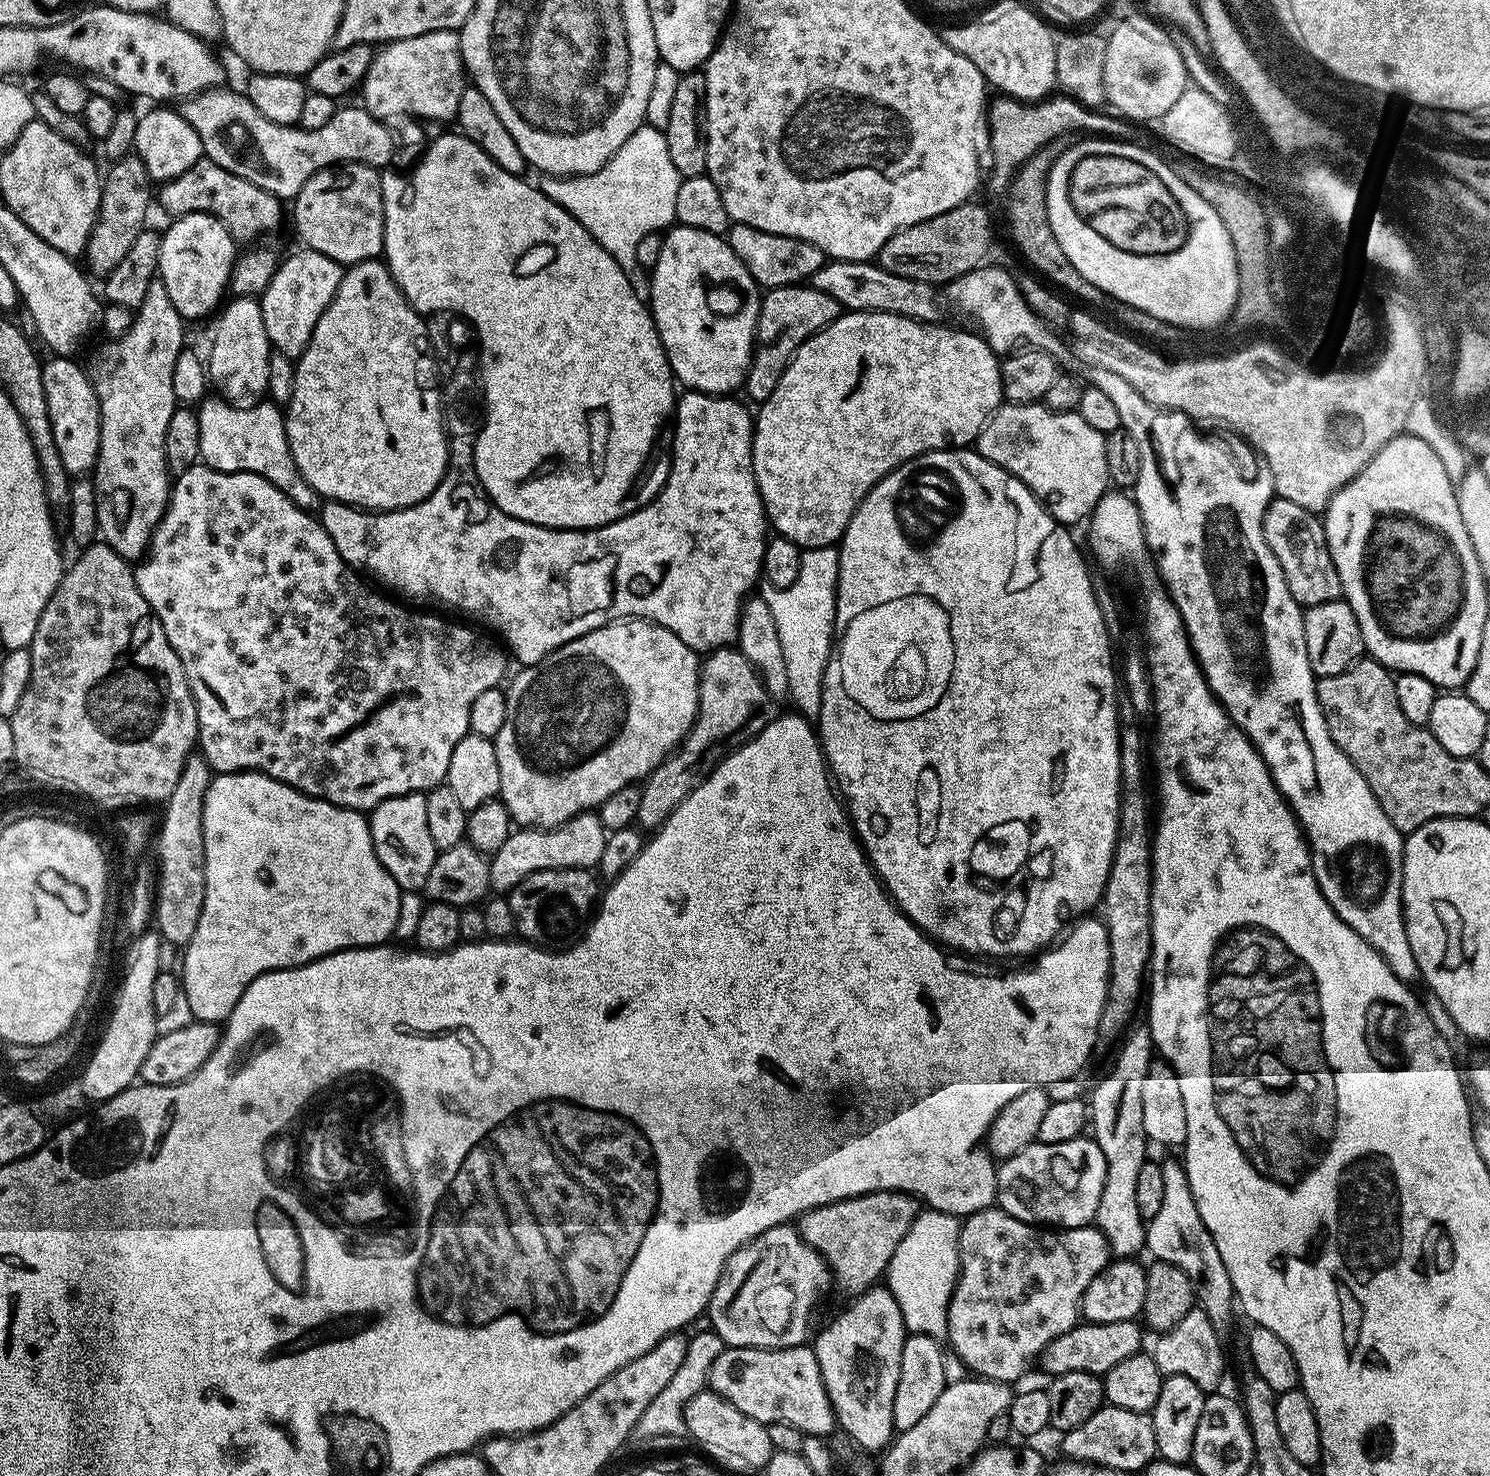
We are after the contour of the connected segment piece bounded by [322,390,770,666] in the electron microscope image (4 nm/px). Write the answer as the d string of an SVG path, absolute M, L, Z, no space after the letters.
M685 391L674 405L674 423L670 429L672 438L672 465L664 487L653 500L629 516L603 524L600 528L547 528L530 522L522 522L510 514L503 512L497 504L480 487L480 479L471 466L453 463L448 473L442 478L440 485L422 502L409 508L395 508L389 512L374 512L367 508L353 508L350 504L325 503L322 523L330 534L338 554L345 564L361 573L369 572L377 585L385 584L389 593L408 600L428 600L441 604L450 611L460 611L464 616L473 616L484 624L500 631L499 639L506 645L507 651L522 665L537 664L545 660L554 650L561 648L566 642L586 634L590 630L598 630L611 620L639 618L651 620L652 623L678 634L686 646L690 646L698 654L707 654L717 648L726 648L736 643L740 611L744 601L748 599L752 588L762 576L764 567L764 545L770 536L770 525L764 515L764 503L758 490L758 482L754 478L752 465L752 430L754 416L747 412L738 401L728 396L710 396L706 392Z

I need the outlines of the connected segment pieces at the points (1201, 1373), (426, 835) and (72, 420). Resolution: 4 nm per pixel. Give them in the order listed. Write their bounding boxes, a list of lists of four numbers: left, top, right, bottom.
[[1150,1306,1224,1394],[368,792,438,892],[42,355,100,478]]

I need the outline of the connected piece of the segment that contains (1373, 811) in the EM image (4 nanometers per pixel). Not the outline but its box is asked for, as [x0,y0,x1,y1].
[1086,368,1420,982]

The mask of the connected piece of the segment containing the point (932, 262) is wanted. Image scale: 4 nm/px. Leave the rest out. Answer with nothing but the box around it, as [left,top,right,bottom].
[880,203,992,286]

